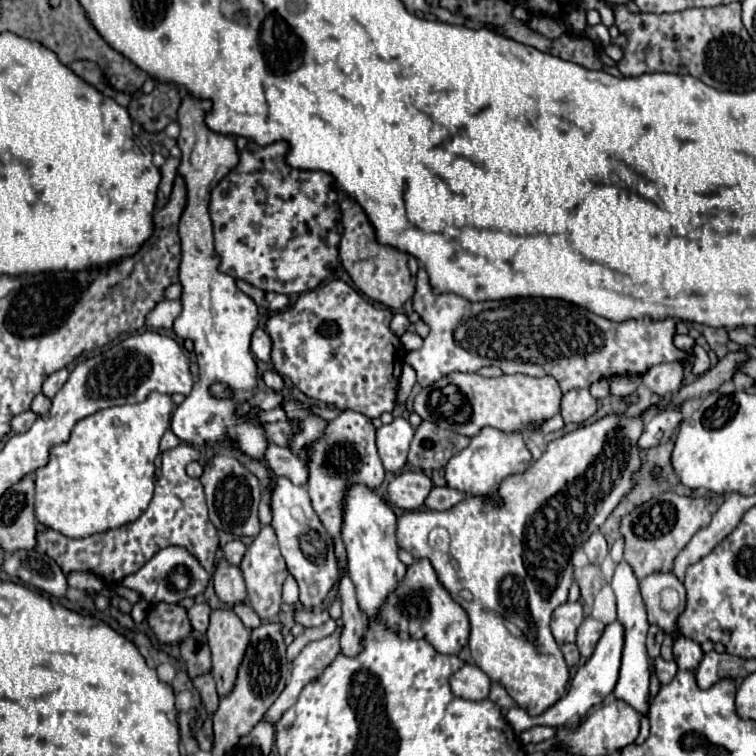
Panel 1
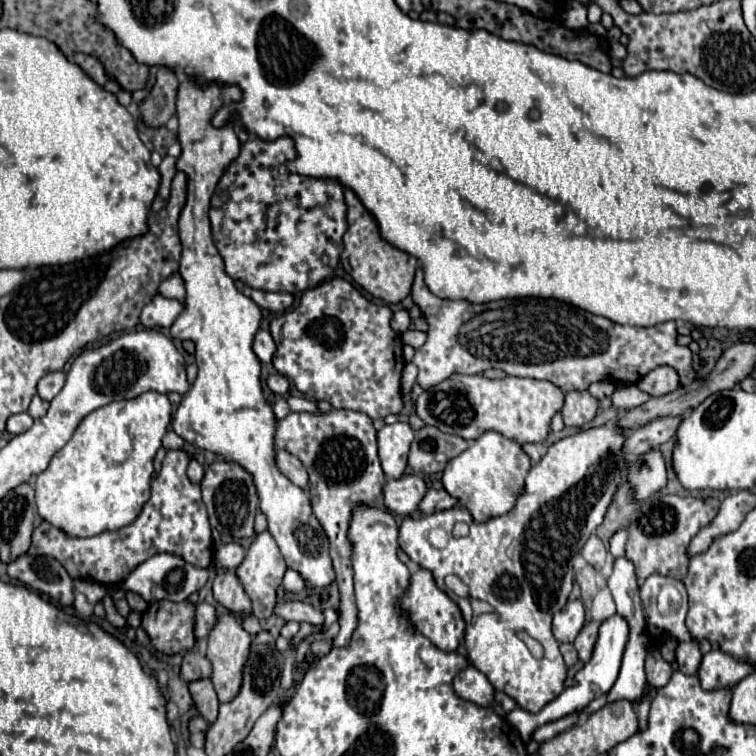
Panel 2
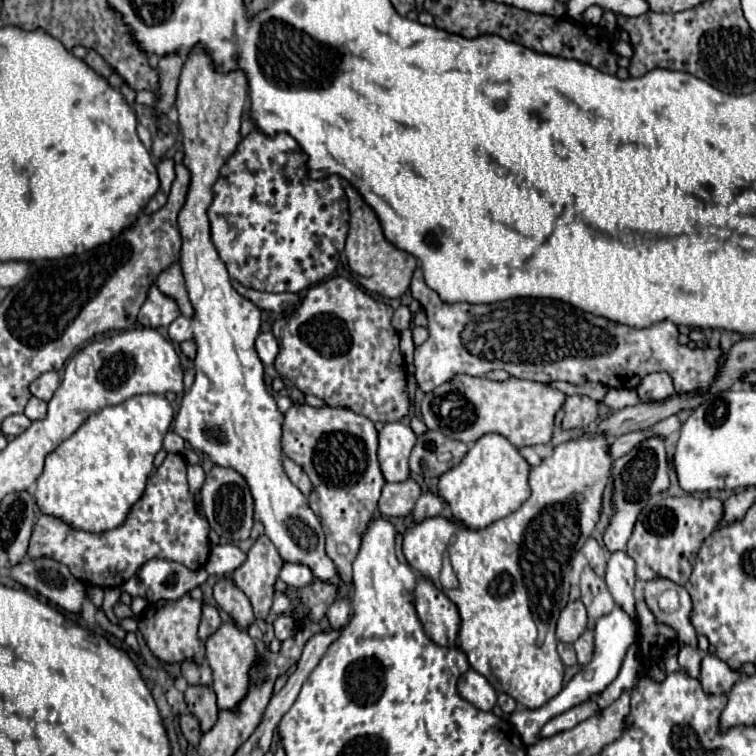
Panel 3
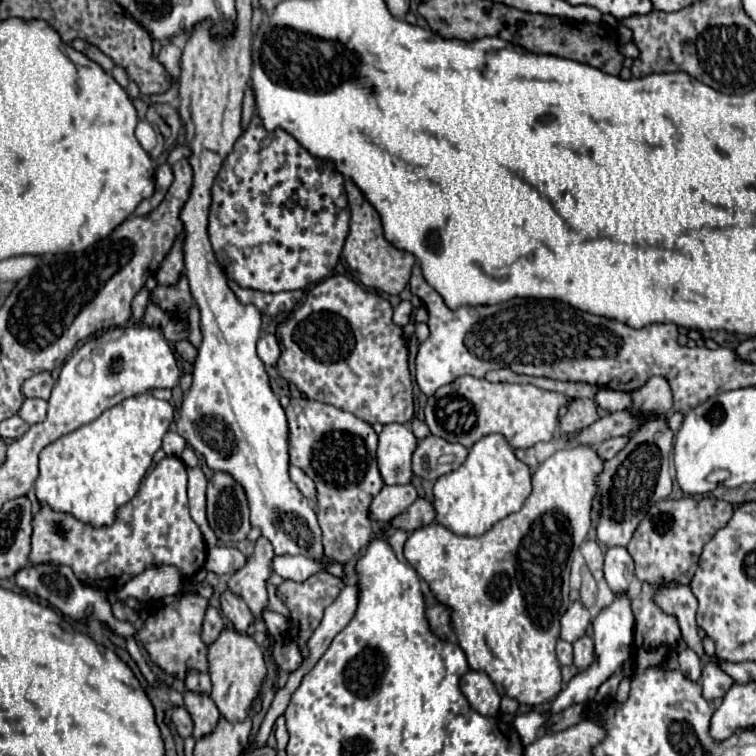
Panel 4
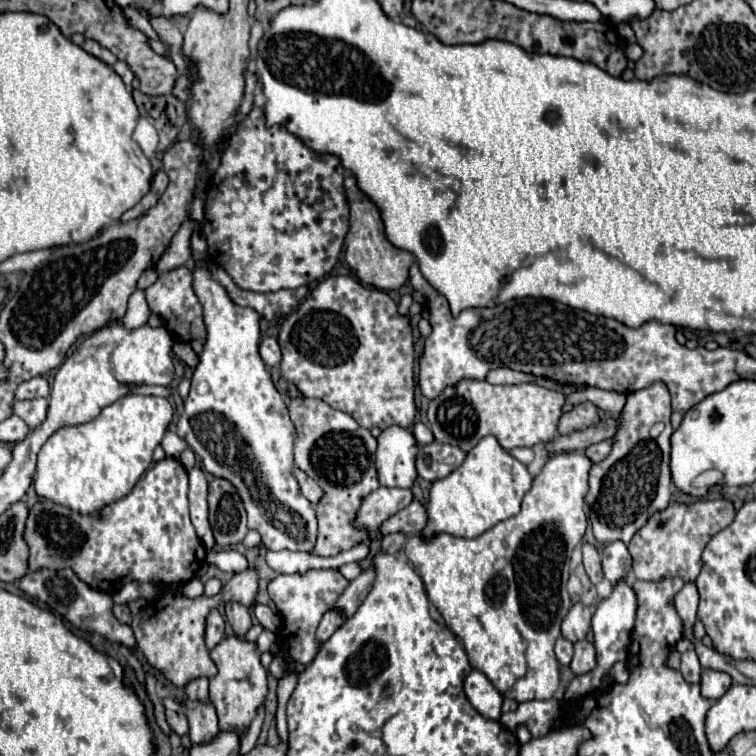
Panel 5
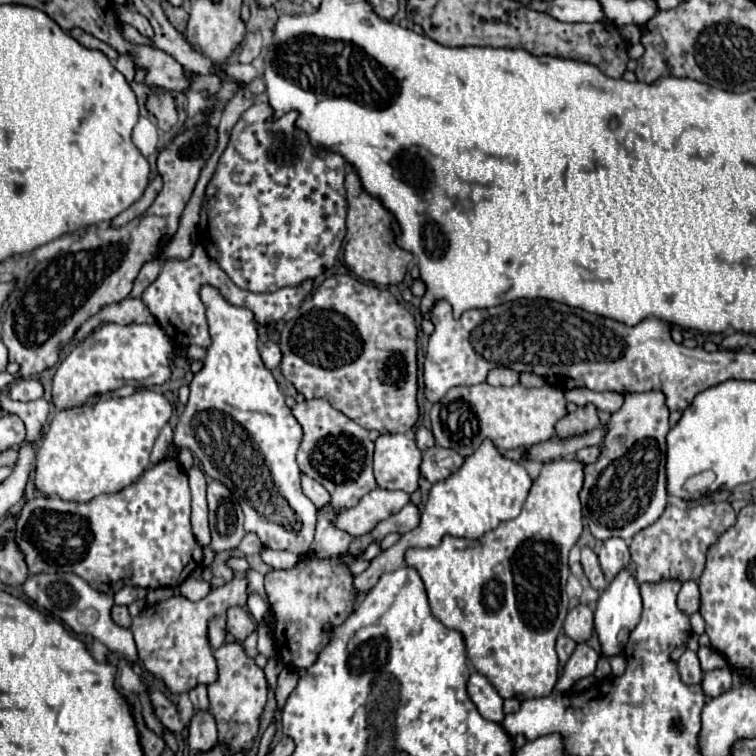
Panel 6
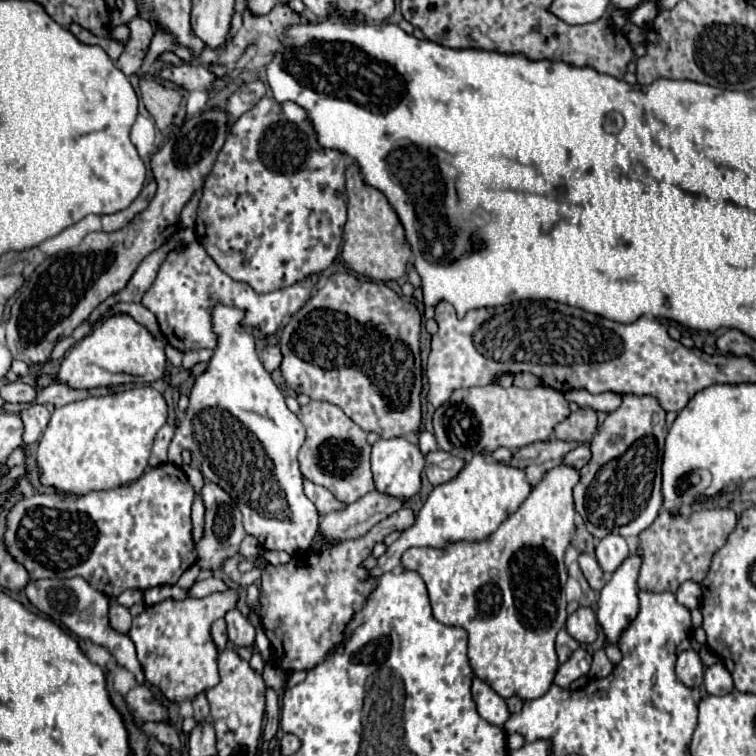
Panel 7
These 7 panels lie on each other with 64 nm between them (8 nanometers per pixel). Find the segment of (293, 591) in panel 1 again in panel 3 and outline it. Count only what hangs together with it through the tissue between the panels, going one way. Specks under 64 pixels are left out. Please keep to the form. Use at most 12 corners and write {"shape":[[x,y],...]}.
{"shape":[[284,562],[278,576],[302,588],[314,578],[302,562]]}

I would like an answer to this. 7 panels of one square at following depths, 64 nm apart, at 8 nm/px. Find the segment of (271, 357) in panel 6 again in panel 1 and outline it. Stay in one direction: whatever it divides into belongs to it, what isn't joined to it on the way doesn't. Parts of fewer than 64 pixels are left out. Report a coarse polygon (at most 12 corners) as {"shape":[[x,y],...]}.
{"shape":[[258,328],[252,336],[252,352],[258,360],[270,362],[272,340]]}

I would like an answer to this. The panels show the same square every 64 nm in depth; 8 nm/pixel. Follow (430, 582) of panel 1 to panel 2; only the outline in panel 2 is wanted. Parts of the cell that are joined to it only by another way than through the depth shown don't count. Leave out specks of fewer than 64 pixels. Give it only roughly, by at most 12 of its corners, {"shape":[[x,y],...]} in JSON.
{"shape":[[424,568],[398,606],[444,652],[464,636],[460,608]]}

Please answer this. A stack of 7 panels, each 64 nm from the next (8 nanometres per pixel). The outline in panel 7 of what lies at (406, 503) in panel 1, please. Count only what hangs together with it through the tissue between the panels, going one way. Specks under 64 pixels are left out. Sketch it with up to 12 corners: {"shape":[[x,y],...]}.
{"shape":[[370,492],[320,518],[326,542],[364,536],[402,502]]}

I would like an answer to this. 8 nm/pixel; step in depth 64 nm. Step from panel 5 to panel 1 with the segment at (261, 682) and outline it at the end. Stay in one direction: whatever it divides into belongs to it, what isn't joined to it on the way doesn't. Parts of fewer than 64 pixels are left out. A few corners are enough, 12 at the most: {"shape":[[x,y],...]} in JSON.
{"shape":[[212,610],[208,646],[218,696],[232,692],[250,630]]}

